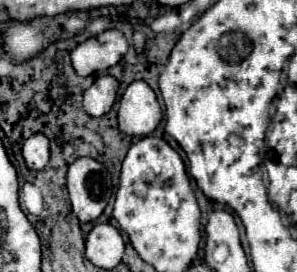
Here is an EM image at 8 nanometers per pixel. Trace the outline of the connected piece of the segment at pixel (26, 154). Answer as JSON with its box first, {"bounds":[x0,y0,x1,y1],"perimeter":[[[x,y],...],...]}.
{"bounds":[23,133,49,171],"perimeter":[[[41,133],[31,135],[23,143],[23,159],[31,171],[41,171],[49,161],[49,139]]]}

